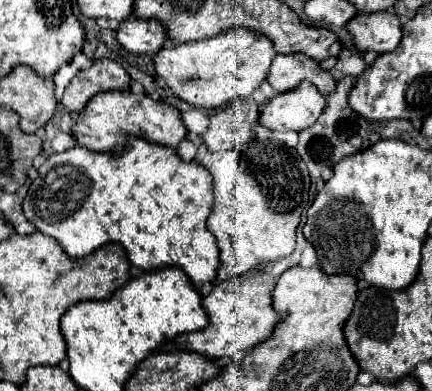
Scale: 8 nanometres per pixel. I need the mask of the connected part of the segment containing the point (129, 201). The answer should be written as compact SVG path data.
M129 138L127 146L123 152L119 154L109 154L109 152L93 152L93 150L87 150L83 146L75 146L71 150L65 150L61 154L53 154L45 164L39 166L39 176L33 180L29 192L27 192L27 198L23 202L23 212L25 212L25 218L43 234L47 236L53 236L61 246L63 250L71 256L71 258L83 258L87 254L91 254L93 250L97 250L101 244L107 244L107 242L119 242L125 246L127 250L127 258L129 262L139 268L139 270L145 270L145 272L151 272L151 270L157 270L157 268L165 268L165 266L177 266L181 270L185 270L185 274L191 278L191 282L195 286L201 286L205 282L213 282L215 276L217 276L217 268L219 268L219 248L217 248L217 242L215 242L215 236L207 230L205 226L205 220L211 212L211 206L213 206L213 178L211 174L207 172L207 168L203 168L201 164L197 162L183 162L175 150L167 148L167 146L159 146L159 144L151 144L151 142L143 142L143 138Z

